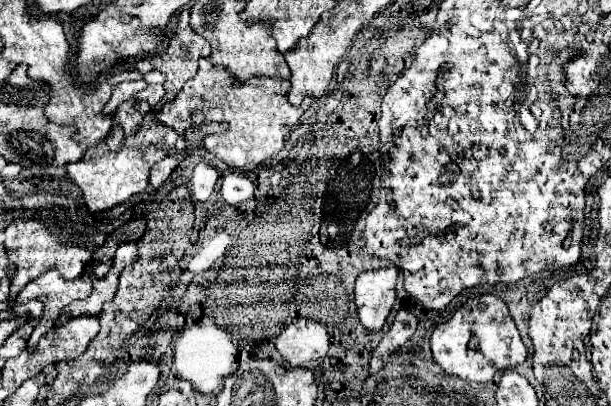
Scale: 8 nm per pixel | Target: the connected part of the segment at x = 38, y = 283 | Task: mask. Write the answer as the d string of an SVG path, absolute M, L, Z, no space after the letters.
M85 270L81 276L77 276L77 280L65 280L65 278L61 278L59 272L45 272L45 274L37 276L37 280L31 280L19 292L17 302L41 300L45 306L43 316L27 342L29 352L33 352L37 348L39 338L55 326L61 310L67 304L71 304L75 300L83 300L85 296L91 294L91 284L93 284L91 278L93 276L89 276L89 270Z

